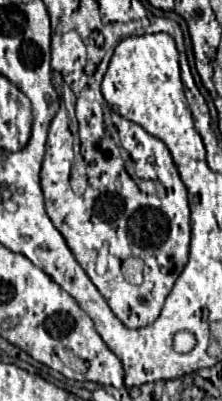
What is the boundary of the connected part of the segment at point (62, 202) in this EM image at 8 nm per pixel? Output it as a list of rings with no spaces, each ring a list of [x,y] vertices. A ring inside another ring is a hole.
[[[56,33],[52,35],[52,75],[54,75],[54,87],[60,93],[60,81],[64,81],[64,77],[74,77],[80,79],[82,83],[90,83],[88,91],[76,91],[76,117],[79,125],[79,137],[81,142],[82,155],[85,161],[88,161],[88,171],[90,169],[100,169],[100,173],[96,173],[96,177],[92,177],[92,189],[86,189],[82,197],[74,195],[74,191],[70,189],[68,183],[68,171],[72,167],[74,161],[74,151],[72,151],[72,143],[74,137],[68,129],[68,113],[64,103],[60,103],[60,109],[56,113],[56,117],[51,122],[48,137],[46,141],[46,151],[42,161],[42,191],[44,191],[44,199],[46,199],[46,213],[52,219],[54,227],[62,233],[62,237],[66,239],[68,247],[72,249],[76,261],[80,263],[80,267],[88,273],[88,277],[92,279],[92,283],[98,287],[98,291],[102,293],[102,297],[108,301],[110,309],[114,311],[114,315],[130,329],[140,329],[146,327],[150,323],[154,323],[160,315],[160,309],[168,297],[168,293],[174,287],[174,281],[178,279],[178,275],[182,273],[184,265],[188,263],[188,249],[190,249],[190,207],[188,207],[188,197],[186,197],[186,187],[176,185],[176,165],[174,161],[166,161],[166,145],[160,143],[154,135],[146,133],[140,125],[134,125],[132,121],[120,121],[118,125],[118,137],[120,137],[120,146],[118,140],[112,136],[110,129],[114,127],[111,121],[111,114],[104,114],[105,105],[102,104],[101,83],[105,75],[111,52],[108,51],[101,61],[100,65],[92,75],[86,75],[84,65],[86,65],[86,45],[83,43],[74,43],[74,33]],[[92,140],[100,141],[100,148],[104,153],[108,153],[110,149],[110,159],[98,157],[102,155],[102,151],[95,157],[88,157],[88,146]],[[126,257],[140,257],[146,263],[144,269],[144,281],[140,285],[132,285],[124,279],[120,265]]]

